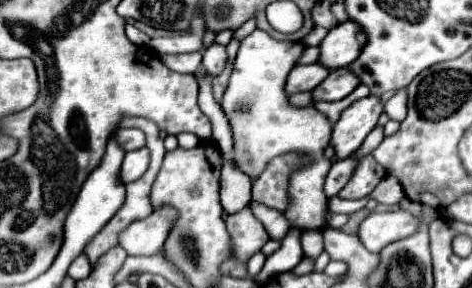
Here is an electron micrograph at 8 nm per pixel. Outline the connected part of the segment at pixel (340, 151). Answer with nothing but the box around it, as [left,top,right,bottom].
[331,95,383,159]

